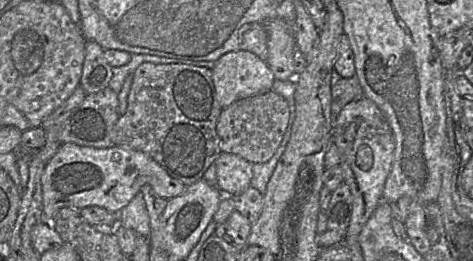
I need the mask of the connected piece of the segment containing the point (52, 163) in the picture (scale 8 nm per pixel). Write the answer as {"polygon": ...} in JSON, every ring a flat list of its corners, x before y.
{"polygon":[[63,143,46,164,41,178,41,222,53,227,54,214,61,208,81,210,89,206,103,207,119,213,148,184,165,199,181,195,186,186,172,178,152,158,128,147,95,148]]}

